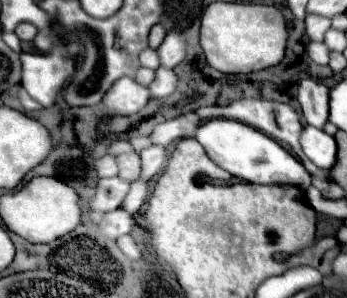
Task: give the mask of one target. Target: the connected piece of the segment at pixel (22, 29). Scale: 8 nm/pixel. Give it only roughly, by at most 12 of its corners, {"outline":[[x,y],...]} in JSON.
{"outline":[[20,23],[16,35],[20,41],[32,41],[38,29],[30,23]]}

